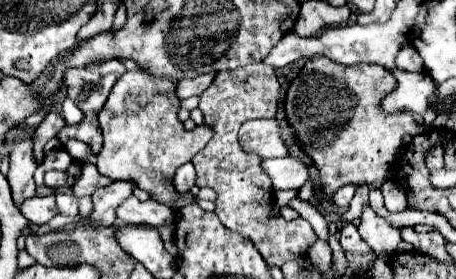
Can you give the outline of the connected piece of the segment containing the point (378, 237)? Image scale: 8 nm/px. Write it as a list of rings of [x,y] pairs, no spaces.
[[[363,204],[359,234],[361,234],[361,238],[367,240],[367,244],[375,252],[393,252],[393,250],[397,250],[397,244],[401,240],[399,230],[389,226],[383,218],[379,218],[371,210],[369,204]]]

